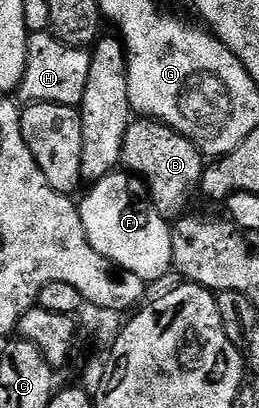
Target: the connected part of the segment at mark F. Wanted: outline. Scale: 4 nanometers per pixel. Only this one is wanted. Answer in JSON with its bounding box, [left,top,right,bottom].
[79,170,173,282]

